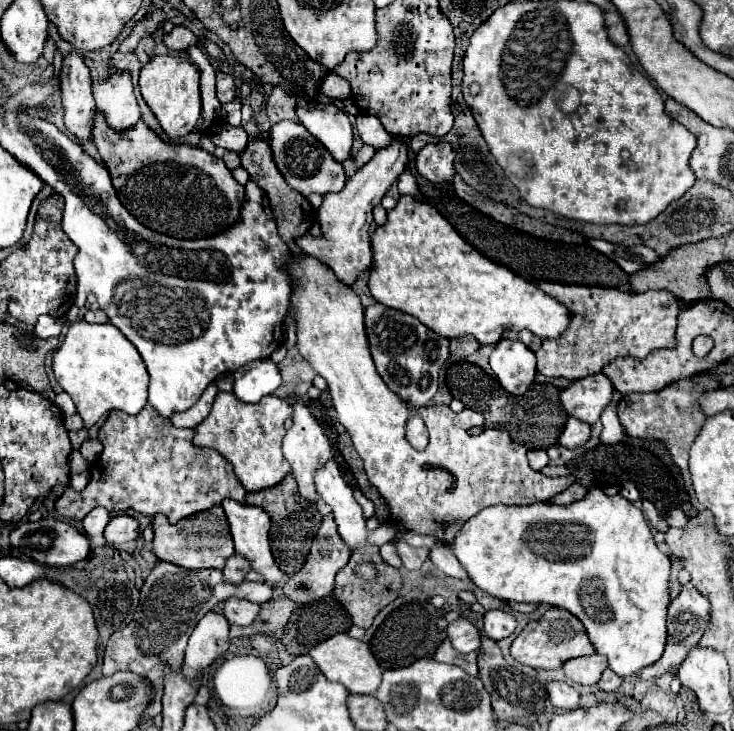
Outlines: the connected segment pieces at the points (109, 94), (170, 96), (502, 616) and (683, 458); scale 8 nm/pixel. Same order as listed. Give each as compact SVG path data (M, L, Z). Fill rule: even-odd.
M117 72L105 82L93 84L93 96L97 102L97 110L113 130L125 132L141 120L129 74Z
M155 56L151 58L139 74L139 88L141 96L157 116L161 128L169 138L183 138L187 136L201 112L201 96L199 96L199 70L183 56Z
M489 610L483 618L483 624L485 624L485 634L491 640L503 640L511 636L517 626L515 618L505 610Z
M711 372L699 374L699 386L693 384L689 378L673 382L665 386L659 392L649 392L649 394L627 394L621 398L617 406L619 422L625 428L627 436L633 438L647 438L647 440L661 440L665 442L669 454L673 456L673 462L681 468L687 470L687 458L689 458L689 446L693 444L701 424L705 422L705 416L701 414L699 398L703 392L715 388L711 382Z

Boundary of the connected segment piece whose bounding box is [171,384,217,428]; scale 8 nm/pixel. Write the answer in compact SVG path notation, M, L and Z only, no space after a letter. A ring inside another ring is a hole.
M209 384L207 390L203 392L203 396L199 398L197 404L193 404L189 410L185 412L177 412L171 416L171 422L179 428L195 428L211 410L211 404L215 400L215 394L217 394L217 386L215 384Z

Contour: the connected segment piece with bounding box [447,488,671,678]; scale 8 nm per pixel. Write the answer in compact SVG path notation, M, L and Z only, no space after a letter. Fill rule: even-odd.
M591 488L591 490L587 490L587 494L581 500L577 500L569 506L557 506L551 502L537 502L531 506L489 506L489 508L481 510L477 516L473 516L471 520L467 520L461 526L461 530L455 534L453 542L447 544L447 548L457 556L457 560L461 562L461 566L465 568L469 578L475 582L475 586L481 588L483 592L487 592L489 596L499 598L499 600L513 600L513 602L547 602L551 606L567 608L571 614L575 614L583 622L597 654L605 656L609 662L609 668L623 678L637 674L645 666L651 666L653 662L657 662L661 658L661 654L665 650L665 638L667 638L665 618L667 618L667 606L669 606L667 582L669 582L671 564L669 564L669 558L657 548L653 534L643 518L643 512L633 502L625 500L621 494L607 496L601 488Z

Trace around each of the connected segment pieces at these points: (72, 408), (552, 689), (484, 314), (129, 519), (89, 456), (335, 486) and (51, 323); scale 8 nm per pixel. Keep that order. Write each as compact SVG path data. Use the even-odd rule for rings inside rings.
M65 392L57 394L57 398L55 398L55 406L57 406L65 416L73 416L73 414L77 414L77 406L73 404L73 400L71 400Z
M547 680L545 682L545 690L547 690L547 700L561 710L573 710L579 706L579 692L575 688L571 688L567 682L559 682L559 680Z
M413 196L399 198L397 206L387 212L385 226L375 230L371 244L375 250L369 278L373 298L389 308L415 316L421 324L443 338L453 340L471 334L481 346L487 346L497 344L505 330L529 330L539 338L557 340L571 324L571 312L565 304L543 292L537 284L485 258L457 234L457 230L437 212L437 208L415 200Z
M127 514L113 516L105 528L105 542L111 546L121 546L139 536L139 520Z
M85 440L85 442L81 444L79 452L81 452L83 458L91 464L91 462L95 462L95 460L99 458L99 454L103 452L103 446L101 446L99 440Z
M329 460L321 470L317 470L315 474L315 486L317 486L317 492L319 496L333 508L333 516L335 516L335 522L337 522L337 532L341 536L341 540L351 548L351 550L359 550L359 548L367 548L367 546L377 546L381 548L383 544L391 542L399 530L395 524L387 524L385 528L377 528L377 530L369 530L367 528L367 520L363 516L363 508L357 504L357 500L353 498L353 490L351 486L347 486L347 482L343 480L337 464L333 460ZM383 530L383 532L381 532Z
M39 316L37 324L35 324L35 334L39 338L59 336L61 330L63 330L63 322L59 318L53 318L53 316Z

